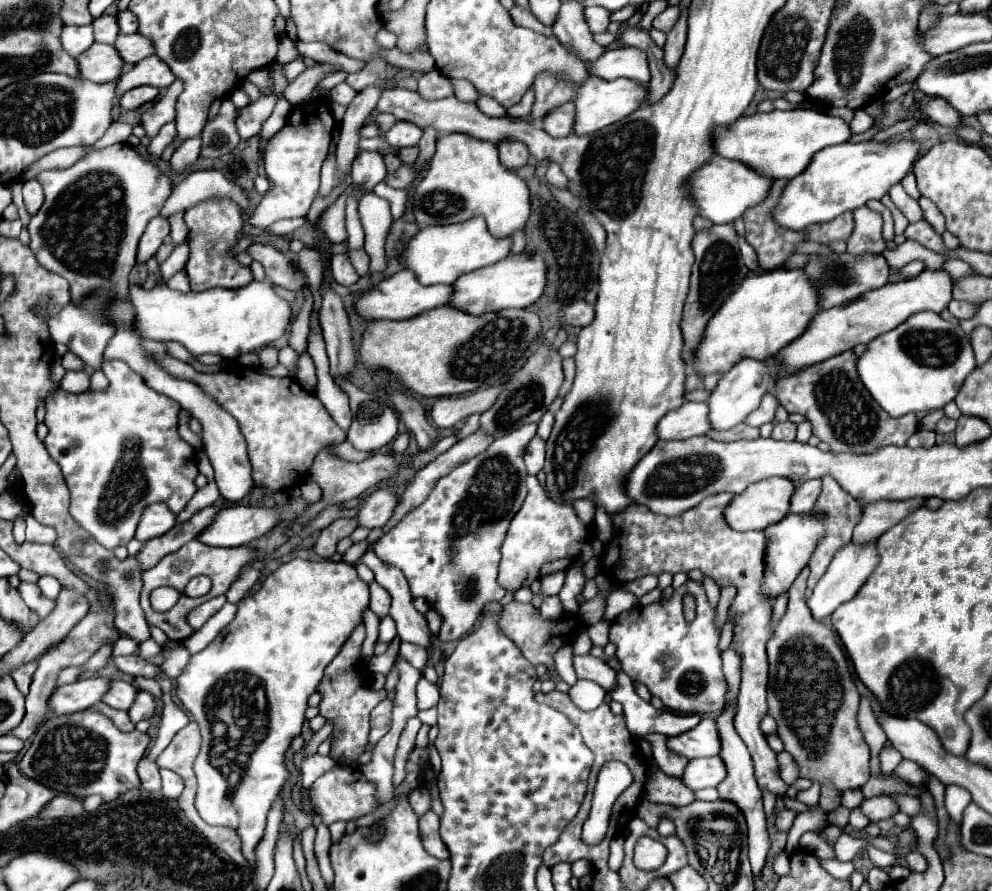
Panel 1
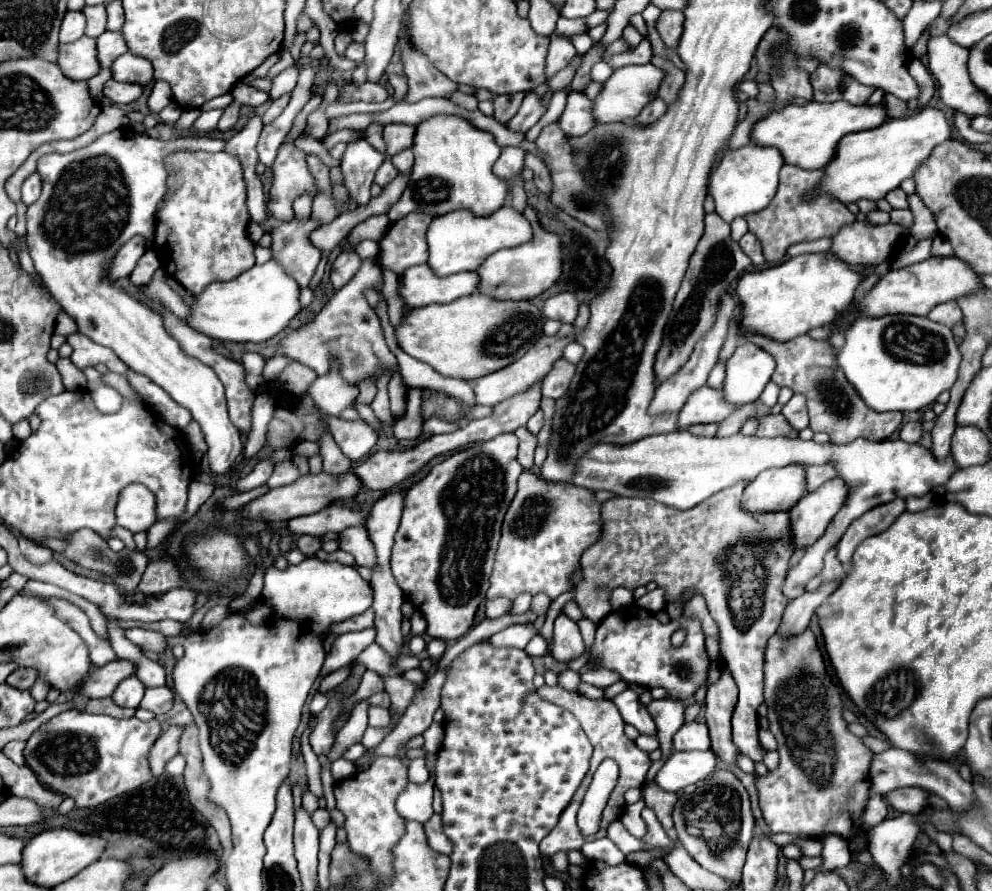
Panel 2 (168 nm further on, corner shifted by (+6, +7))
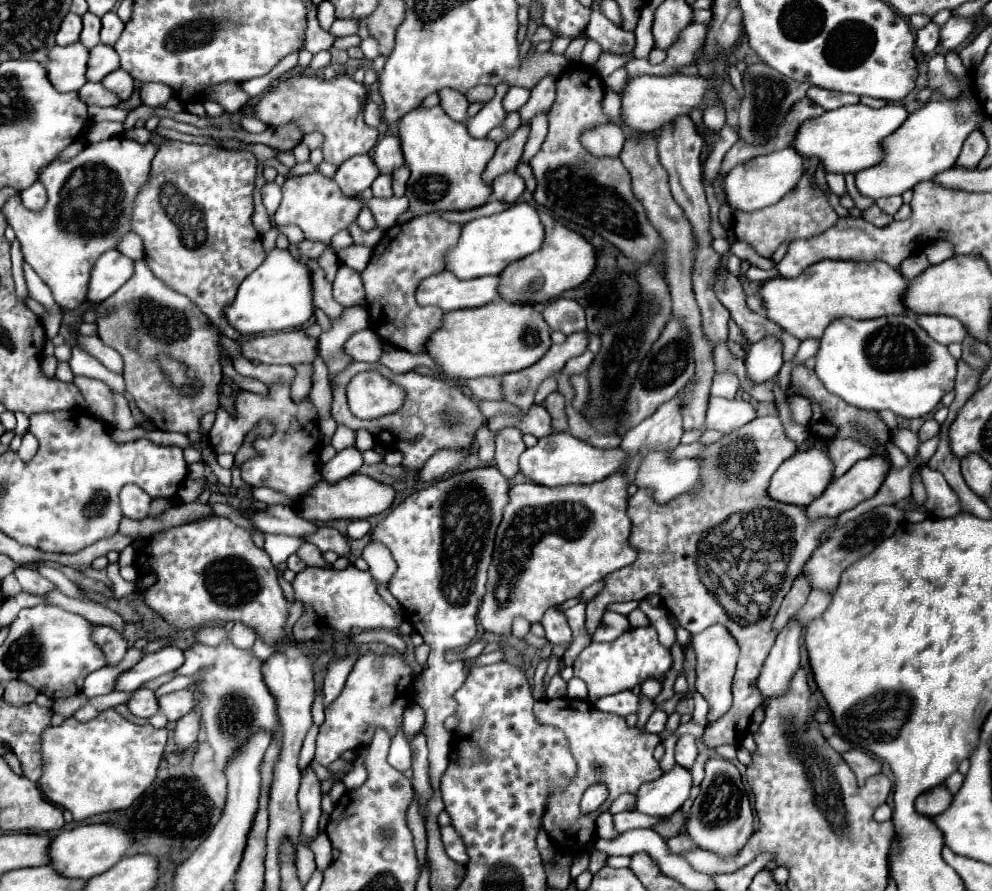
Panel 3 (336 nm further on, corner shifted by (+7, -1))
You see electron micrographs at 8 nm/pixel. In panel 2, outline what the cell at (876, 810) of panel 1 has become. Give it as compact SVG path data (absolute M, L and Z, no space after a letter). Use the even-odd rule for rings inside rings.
M901 788L887 794L889 804L899 812L919 814L929 806L929 792L921 788Z

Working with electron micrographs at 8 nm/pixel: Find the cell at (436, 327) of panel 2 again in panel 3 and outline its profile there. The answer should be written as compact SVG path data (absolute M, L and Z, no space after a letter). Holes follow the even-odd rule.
M498 300L476 310L446 312L438 330L430 334L424 354L428 354L446 376L480 378L528 368L544 356L550 344L550 328L540 312L530 304Z

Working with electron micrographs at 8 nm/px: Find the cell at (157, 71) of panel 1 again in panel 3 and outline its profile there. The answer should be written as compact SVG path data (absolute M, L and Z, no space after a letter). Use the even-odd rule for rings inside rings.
M120 68L114 70L114 72L110 72L108 76L104 76L102 78L102 84L108 90L112 90L114 94L118 94L120 100L128 100L130 94L134 92L134 78L128 72L120 70Z

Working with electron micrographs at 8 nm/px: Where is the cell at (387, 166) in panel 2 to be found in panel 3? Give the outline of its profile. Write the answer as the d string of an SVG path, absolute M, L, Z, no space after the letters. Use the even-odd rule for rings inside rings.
M380 174L372 184L372 192L374 192L374 196L382 196L382 198L392 196L392 176Z

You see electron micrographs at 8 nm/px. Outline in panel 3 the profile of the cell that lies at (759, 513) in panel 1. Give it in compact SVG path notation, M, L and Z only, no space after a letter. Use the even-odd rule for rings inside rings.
M810 448L806 452L796 452L792 458L782 462L780 468L774 472L766 492L768 496L772 496L772 500L788 502L794 506L808 506L826 490L830 480L832 480L832 460L828 458L826 450Z

